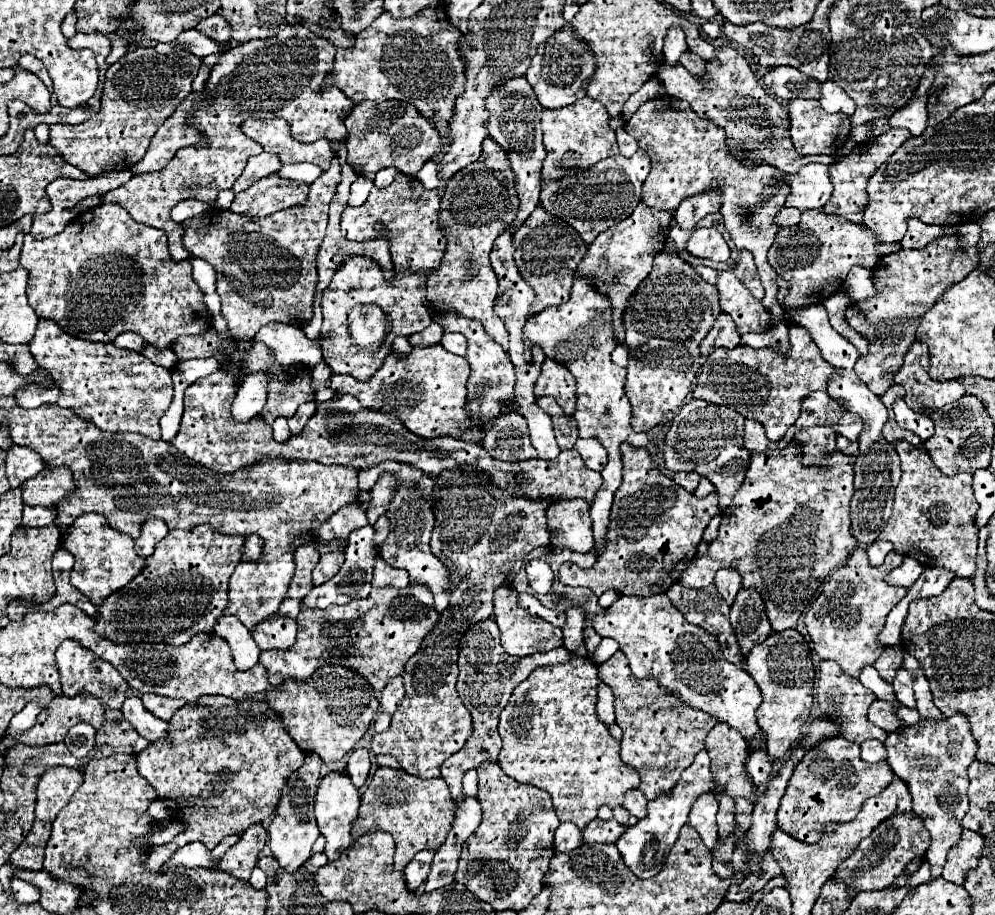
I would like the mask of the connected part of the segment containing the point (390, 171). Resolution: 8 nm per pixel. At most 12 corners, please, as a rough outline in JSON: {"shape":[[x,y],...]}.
{"shape":[[395,166],[379,170],[373,182],[387,188],[401,172]]}

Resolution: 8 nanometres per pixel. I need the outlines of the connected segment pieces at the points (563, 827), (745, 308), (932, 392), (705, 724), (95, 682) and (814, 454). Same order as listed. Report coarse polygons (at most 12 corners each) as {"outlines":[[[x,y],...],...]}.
{"outlines":[[[561,822],[555,830],[555,850],[569,852],[581,844],[571,822]],[[719,270],[715,286],[721,310],[739,334],[771,328],[761,302],[735,278]],[[915,340],[893,382],[911,410],[929,416],[965,394],[958,380],[929,376],[926,344]],[[625,654],[599,664],[621,760],[649,800],[677,784],[717,718],[685,706]],[[67,640],[55,652],[65,696],[123,706],[127,682],[95,652]],[[823,426],[795,434],[803,462],[819,464],[835,450],[835,432]]]}

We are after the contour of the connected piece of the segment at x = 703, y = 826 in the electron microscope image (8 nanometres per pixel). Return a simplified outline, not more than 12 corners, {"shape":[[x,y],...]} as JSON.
{"shape":[[711,792],[695,800],[687,824],[709,850],[717,844],[717,800]]}

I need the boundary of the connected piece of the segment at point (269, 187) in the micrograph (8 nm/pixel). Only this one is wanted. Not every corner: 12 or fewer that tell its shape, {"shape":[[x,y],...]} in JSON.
{"shape":[[271,174],[235,194],[231,212],[269,216],[305,204],[309,186]]}

